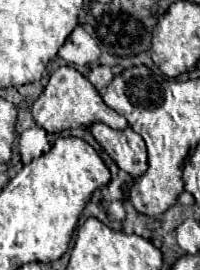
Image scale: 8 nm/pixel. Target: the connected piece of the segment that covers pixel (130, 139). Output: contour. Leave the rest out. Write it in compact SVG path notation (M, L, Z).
M94 123L90 131L94 139L102 145L102 149L114 159L114 163L122 171L130 173L134 179L148 169L144 139L130 127L122 131L114 131L104 123Z

